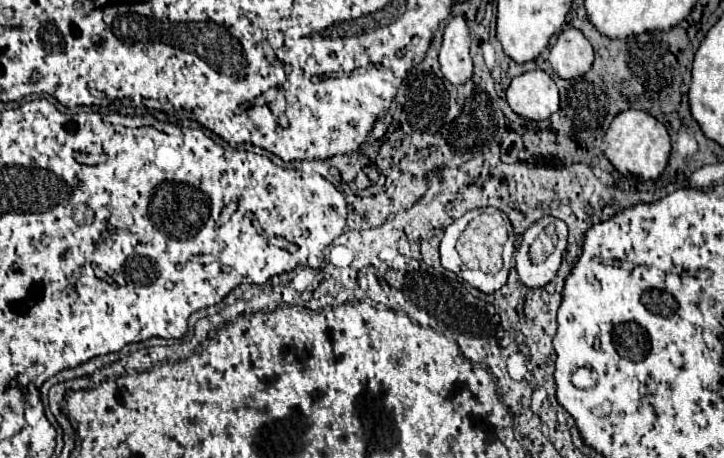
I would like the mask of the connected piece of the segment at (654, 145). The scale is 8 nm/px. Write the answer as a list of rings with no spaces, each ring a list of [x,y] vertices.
[[[628,109],[618,113],[610,127],[606,129],[606,149],[604,155],[610,159],[610,163],[622,173],[622,175],[636,175],[642,179],[656,179],[666,163],[668,163],[668,155],[670,155],[670,135],[666,131],[666,127],[654,119],[650,113],[640,111],[640,109]]]

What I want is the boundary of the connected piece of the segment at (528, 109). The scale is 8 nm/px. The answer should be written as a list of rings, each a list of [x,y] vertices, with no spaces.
[[[526,71],[512,79],[506,101],[518,115],[542,121],[558,111],[558,87],[546,71]]]

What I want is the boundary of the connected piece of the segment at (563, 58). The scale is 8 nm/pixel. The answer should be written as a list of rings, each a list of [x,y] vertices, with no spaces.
[[[568,27],[558,35],[548,59],[560,77],[574,79],[590,69],[594,61],[594,47],[580,29]]]

